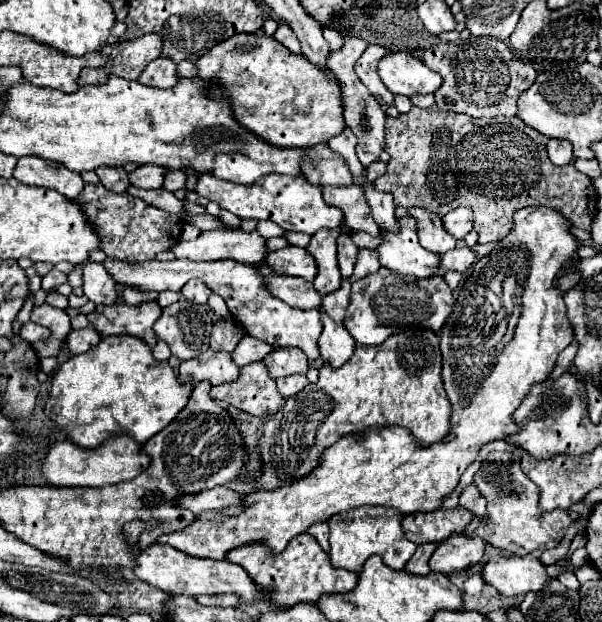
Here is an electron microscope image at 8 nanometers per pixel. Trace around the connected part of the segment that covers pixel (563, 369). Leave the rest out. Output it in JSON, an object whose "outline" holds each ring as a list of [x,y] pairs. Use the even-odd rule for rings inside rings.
{"outline":[[[574,340],[568,348],[564,348],[564,350],[560,352],[560,356],[558,356],[558,360],[556,360],[556,366],[554,366],[554,370],[552,370],[552,378],[560,378],[562,374],[566,374],[566,372],[570,370],[570,366],[572,366],[572,362],[574,362],[576,350],[578,350],[578,342]]]}

